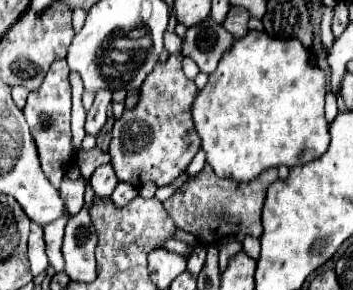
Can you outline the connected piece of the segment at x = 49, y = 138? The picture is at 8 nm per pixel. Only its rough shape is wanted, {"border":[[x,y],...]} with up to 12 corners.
{"border":[[57,59],[29,93],[25,119],[49,183],[71,153],[71,83]]}

